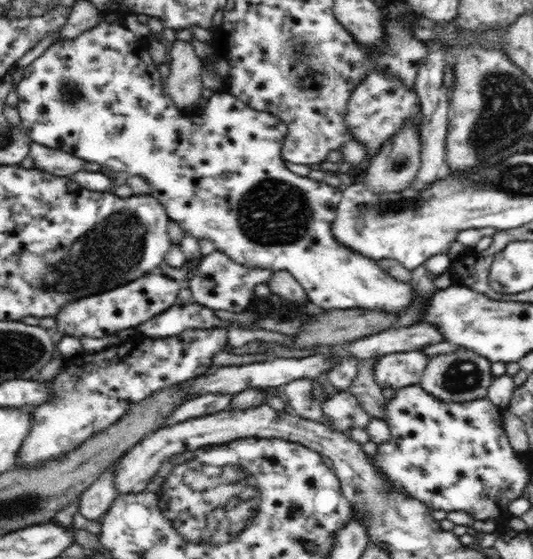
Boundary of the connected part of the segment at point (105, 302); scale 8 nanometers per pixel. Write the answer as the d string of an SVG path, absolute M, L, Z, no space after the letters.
M159 271L148 273L134 282L120 285L111 292L87 296L83 300L74 300L65 304L54 316L56 330L62 336L74 336L79 339L83 336L103 338L103 336L119 334L122 330L135 328L171 308L177 302L183 287L183 284Z

